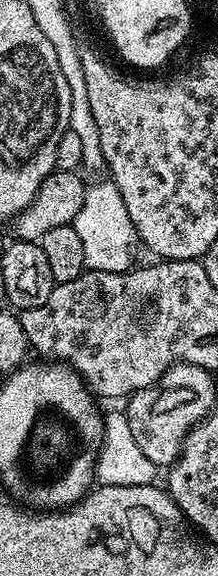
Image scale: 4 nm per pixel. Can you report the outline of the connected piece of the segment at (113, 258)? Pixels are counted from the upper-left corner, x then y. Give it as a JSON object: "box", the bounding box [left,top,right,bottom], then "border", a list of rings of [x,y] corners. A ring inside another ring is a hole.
{"box":[74,180,136,273],"border":[[[99,180],[91,184],[85,192],[83,207],[74,220],[76,234],[82,239],[83,258],[87,270],[104,270],[111,273],[126,272],[133,262],[133,244],[136,243],[136,232],[123,196],[112,180]]]}

